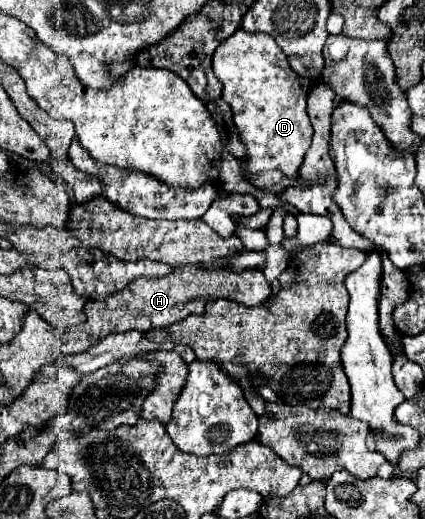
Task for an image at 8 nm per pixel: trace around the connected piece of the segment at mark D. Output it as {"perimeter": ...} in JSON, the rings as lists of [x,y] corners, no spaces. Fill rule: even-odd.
{"perimeter":[[[242,28],[216,48],[212,68],[222,82],[222,100],[232,108],[240,142],[246,146],[246,172],[280,170],[296,178],[312,142],[312,124],[306,114],[306,96],[312,82],[290,68],[286,54],[276,46],[274,38],[268,38],[268,34],[248,34]]]}

